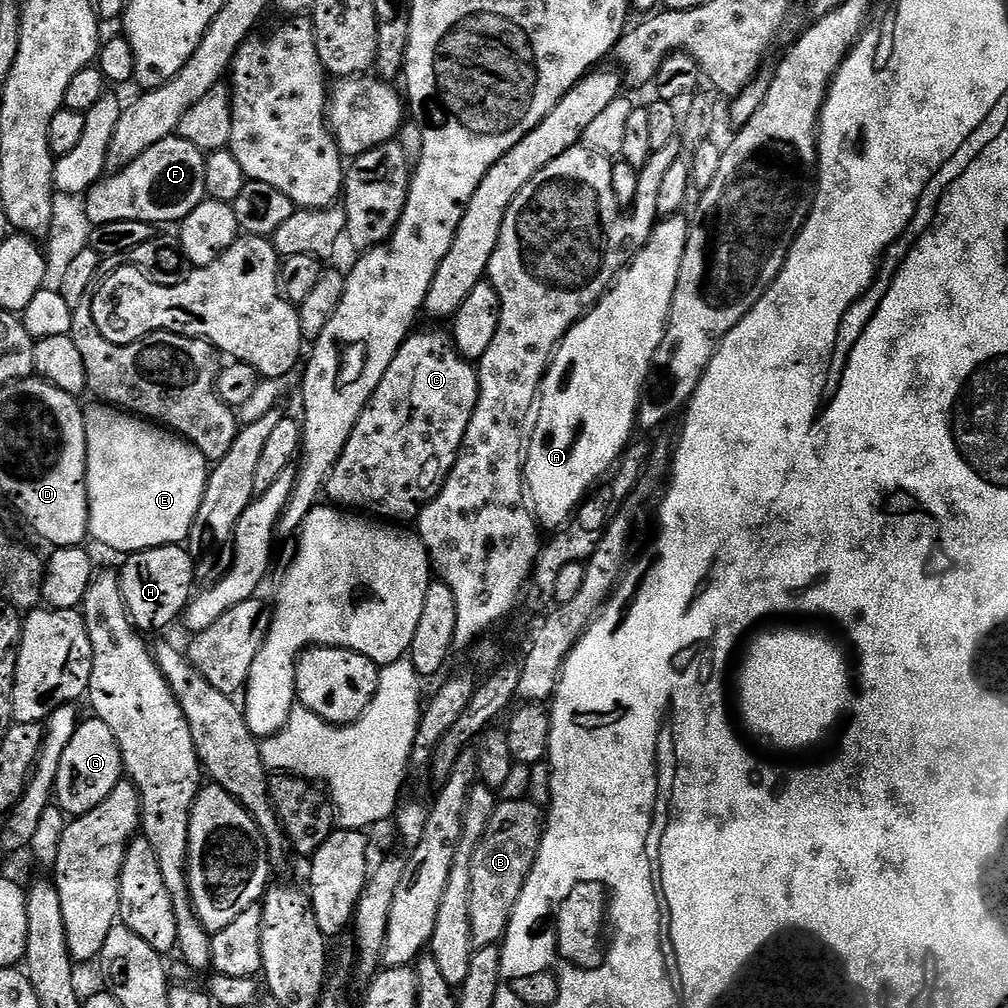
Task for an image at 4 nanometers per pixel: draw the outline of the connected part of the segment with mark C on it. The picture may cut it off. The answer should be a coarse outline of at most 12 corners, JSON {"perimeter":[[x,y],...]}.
{"perimeter":[[413,331],[328,476],[333,505],[415,521],[478,406],[477,365]]}

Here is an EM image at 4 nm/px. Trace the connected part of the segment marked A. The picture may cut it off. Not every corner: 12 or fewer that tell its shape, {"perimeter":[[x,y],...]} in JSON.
{"perimeter":[[663,217],[556,345],[524,453],[559,530],[616,466],[668,329]]}

